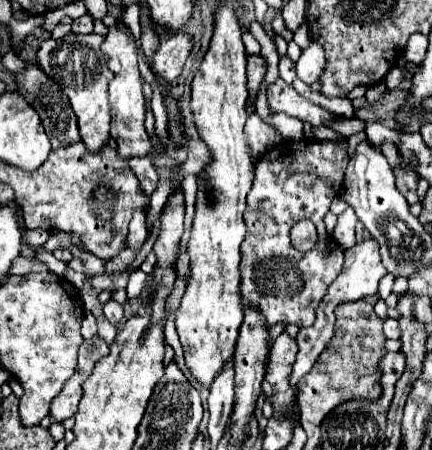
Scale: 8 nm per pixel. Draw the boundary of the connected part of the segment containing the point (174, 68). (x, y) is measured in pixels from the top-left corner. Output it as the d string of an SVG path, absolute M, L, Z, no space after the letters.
M175 34L175 36L165 36L161 38L159 42L159 48L151 60L151 70L157 78L163 78L167 82L173 82L185 62L187 62L187 56L191 52L191 38L187 34Z

